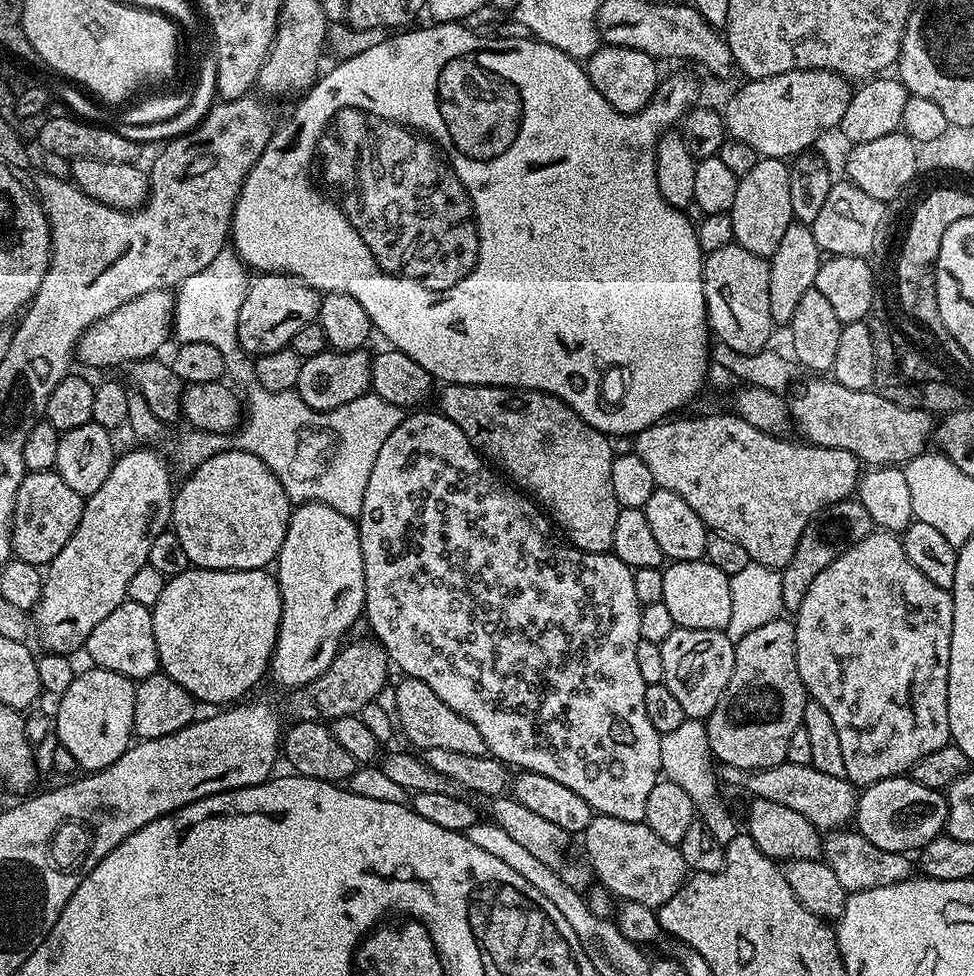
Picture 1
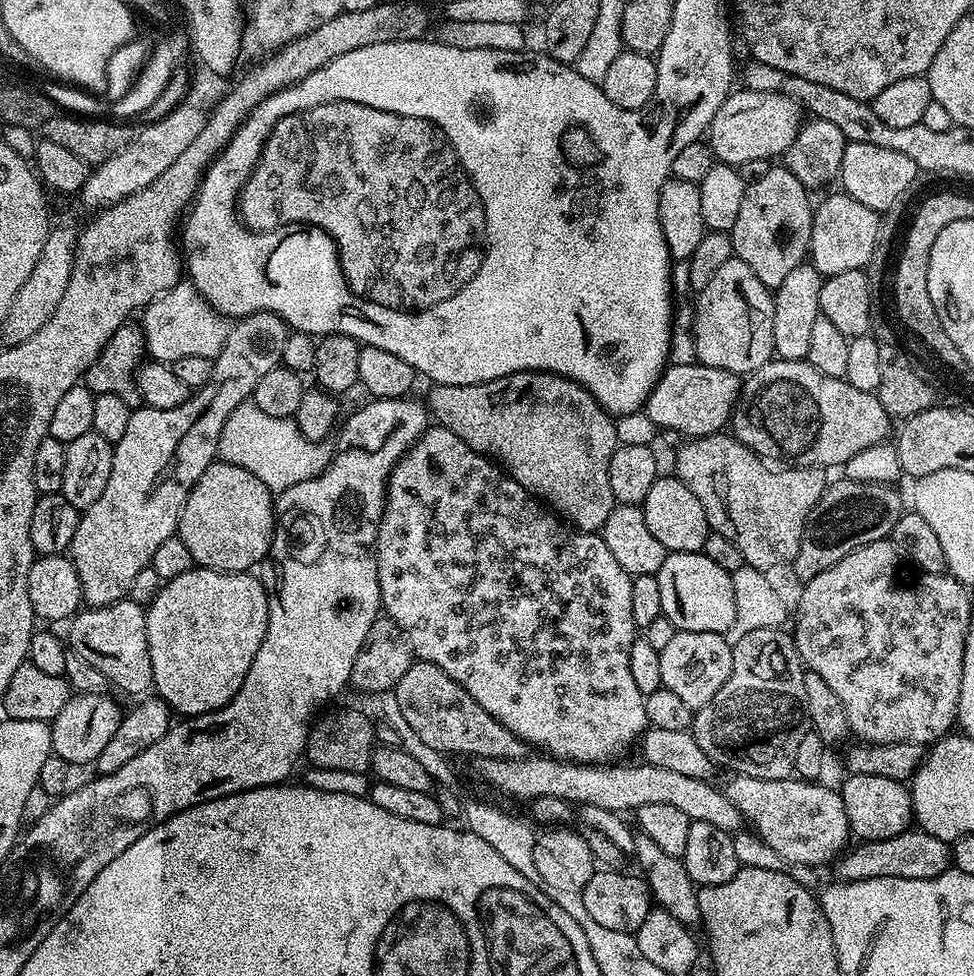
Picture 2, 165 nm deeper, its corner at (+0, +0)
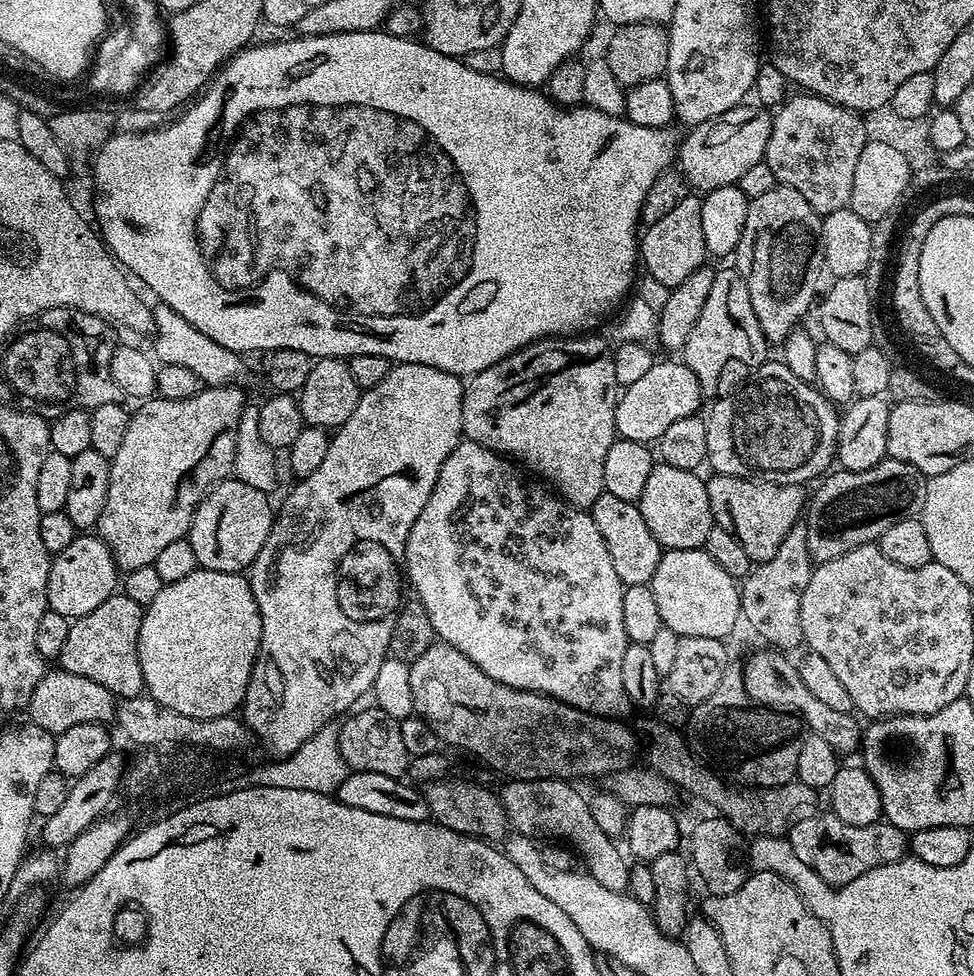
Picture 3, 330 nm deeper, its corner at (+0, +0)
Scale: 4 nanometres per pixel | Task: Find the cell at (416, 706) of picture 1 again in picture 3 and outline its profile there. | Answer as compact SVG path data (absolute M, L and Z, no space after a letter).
M433 642L409 667L410 693L413 695L415 715L428 720L428 728L452 748L465 748L484 764L489 764L504 778L513 780L558 779L576 782L579 776L607 778L613 772L633 767L636 756L636 736L616 718L592 716L561 700L544 696L541 692L518 690L502 682L494 682L462 650Z

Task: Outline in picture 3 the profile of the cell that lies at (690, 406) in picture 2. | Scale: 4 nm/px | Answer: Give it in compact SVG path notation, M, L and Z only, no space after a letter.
M664 359L668 360L661 364L660 361L654 362L650 370L646 370L646 375L619 393L616 401L616 435L619 439L651 445L674 422L701 411L702 393L694 370L690 370L682 362L676 361L675 364L672 361L675 359Z

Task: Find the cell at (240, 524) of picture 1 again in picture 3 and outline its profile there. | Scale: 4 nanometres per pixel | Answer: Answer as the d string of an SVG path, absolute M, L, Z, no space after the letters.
M235 478L213 484L207 496L196 507L196 513L192 515L192 524L188 528L186 537L190 546L194 546L197 565L215 572L237 574L251 569L262 546L266 546L266 538L270 538L274 504L272 508L268 500L271 500L269 493L254 490L254 486L246 486L246 482Z

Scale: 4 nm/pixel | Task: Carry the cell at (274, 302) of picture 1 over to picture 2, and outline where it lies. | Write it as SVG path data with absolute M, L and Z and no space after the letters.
M255 312L250 316L239 317L228 329L225 348L212 360L212 377L204 388L195 389L195 391L189 395L188 400L182 402L182 406L174 406L170 410L158 410L157 408L141 406L132 411L130 414L130 422L126 425L126 434L122 434L122 438L112 449L112 465L110 466L110 478L106 478L106 490L102 490L102 494L98 494L98 502L94 502L89 508L83 509L80 521L78 522L78 530L74 530L70 559L72 565L78 570L78 578L84 588L83 603L85 605L101 608L107 604L113 604L114 602L125 599L130 590L130 581L132 581L143 568L151 565L152 559L154 558L154 550L158 550L158 546L162 546L162 542L166 542L166 538L177 535L180 527L180 515L186 506L186 498L190 494L190 490L198 482L198 478L202 478L205 470L217 459L218 442L222 434L222 426L226 426L226 418L230 418L230 414L234 414L234 410L242 402L252 399L254 386L258 386L259 380L263 378L269 370L281 367L282 346L286 346L286 338L288 337L289 331L290 329L288 325L285 324L284 319L282 319L281 316L275 316L272 312Z

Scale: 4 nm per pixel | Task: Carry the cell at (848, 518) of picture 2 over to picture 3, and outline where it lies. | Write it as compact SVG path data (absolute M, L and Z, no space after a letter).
M891 458L878 462L878 466L870 466L870 470L858 470L857 472L836 470L825 475L815 485L817 486L816 493L813 496L811 493L806 504L806 515L802 520L806 526L806 546L810 549L810 558L816 564L830 562L858 546L877 543L880 536L886 534L890 526L894 526L894 522L911 516L919 517L924 511L927 485L928 480L922 474L922 470L918 470L918 466L910 462L898 462Z

